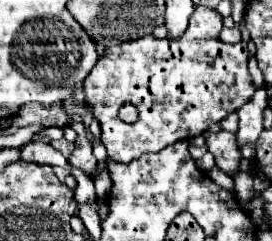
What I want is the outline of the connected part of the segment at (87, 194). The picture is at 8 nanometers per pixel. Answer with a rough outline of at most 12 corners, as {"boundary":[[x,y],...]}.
{"boundary":[[63,167],[77,179],[77,203],[93,203],[93,181],[81,169]]}

